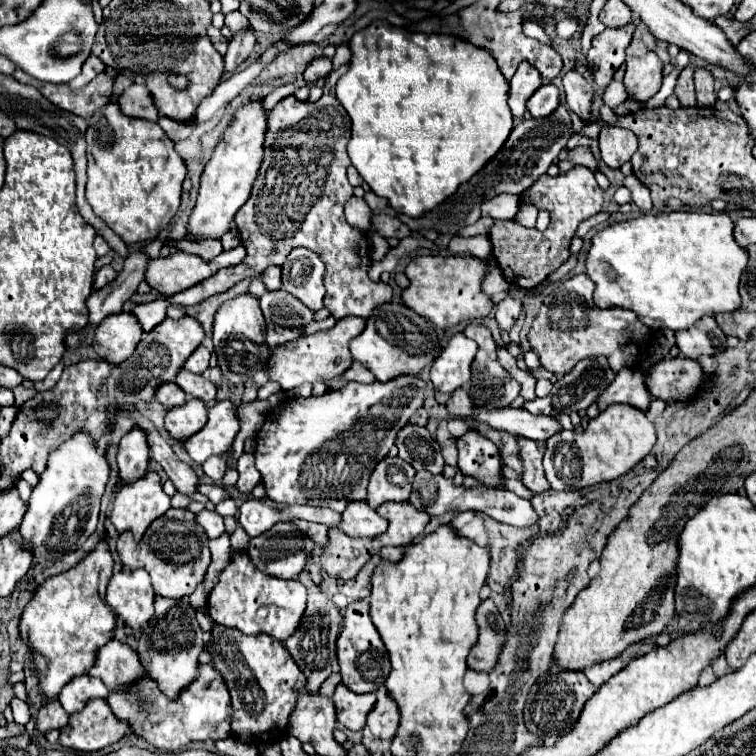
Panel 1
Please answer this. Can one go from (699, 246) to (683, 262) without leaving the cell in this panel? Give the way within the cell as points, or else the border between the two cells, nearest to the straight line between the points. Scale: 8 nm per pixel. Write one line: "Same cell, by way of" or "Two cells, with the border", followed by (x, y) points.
Same cell, by way of (689, 255)

